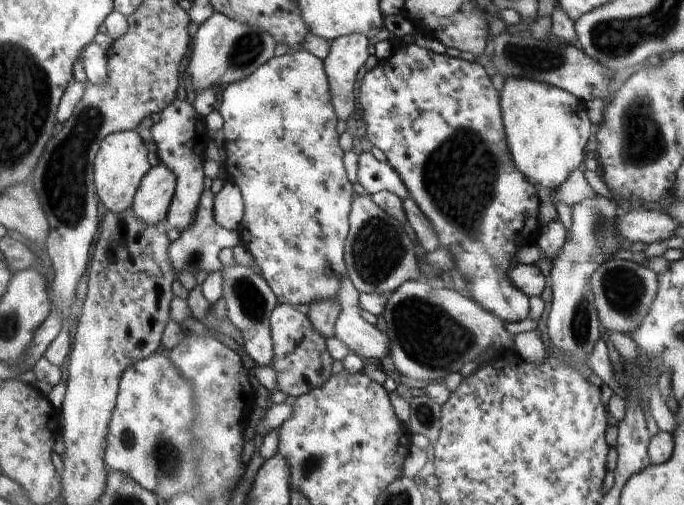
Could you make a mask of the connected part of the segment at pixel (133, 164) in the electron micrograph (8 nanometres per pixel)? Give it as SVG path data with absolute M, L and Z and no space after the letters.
M136 131L110 133L101 142L93 164L93 175L98 200L108 211L119 213L131 208L142 178L151 169L147 154L146 144Z

